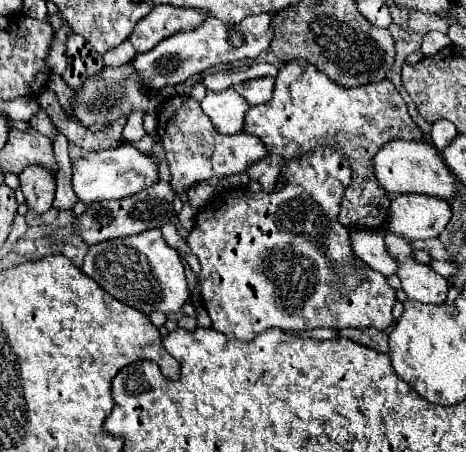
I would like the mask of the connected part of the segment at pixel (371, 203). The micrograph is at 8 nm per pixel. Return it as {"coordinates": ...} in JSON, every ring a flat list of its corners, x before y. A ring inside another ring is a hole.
{"coordinates":[[305,60,287,62,277,78,273,98,265,104,251,106,245,116,245,132,263,140,269,150,269,158,249,166,247,174,251,180,257,180,265,192,273,192,281,166,293,158,301,158,315,148,333,148,343,150,351,166,351,184,347,186,339,222,353,228,379,230,387,222,387,194,373,182,371,160,377,150,395,138,421,140,423,134,407,114,407,106,395,86,385,80,359,88,343,88,331,82,321,74,313,64]]}

